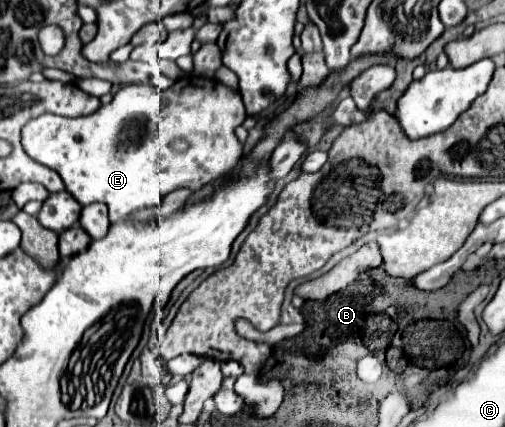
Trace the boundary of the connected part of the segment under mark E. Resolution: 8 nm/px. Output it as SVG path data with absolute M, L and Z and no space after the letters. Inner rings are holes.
M183 75L165 91L159 91L153 85L125 85L113 95L109 105L101 105L95 113L85 117L69 119L45 113L23 127L21 143L35 161L55 169L63 177L65 189L81 205L95 201L105 203L109 207L109 219L115 223L133 211L159 207L159 201L175 189L189 187L191 191L199 191L211 179L231 171L243 155L243 145L239 143L235 129L245 121L245 117L247 113L237 91L213 79ZM175 139L183 139L187 149L175 151L171 147Z

